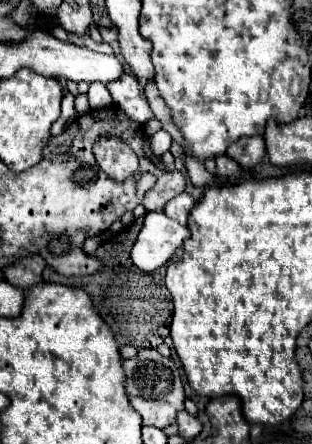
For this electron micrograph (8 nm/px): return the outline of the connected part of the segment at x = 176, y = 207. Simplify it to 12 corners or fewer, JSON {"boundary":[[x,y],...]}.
{"boundary":[[182,192],[166,204],[168,218],[186,226],[194,198]]}

